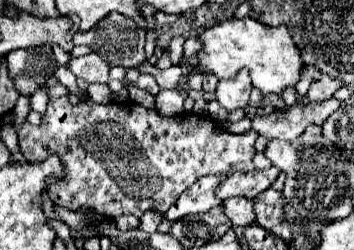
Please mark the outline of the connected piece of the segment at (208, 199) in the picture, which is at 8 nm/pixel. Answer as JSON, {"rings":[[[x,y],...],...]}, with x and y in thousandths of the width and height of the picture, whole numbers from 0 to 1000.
{"rings":[[[573,704],[562,712],[528,768],[506,784],[506,800],[472,840],[466,872],[472,880],[506,880],[528,856],[562,856],[585,848],[602,824],[619,824],[624,800],[607,784],[607,752],[624,728],[630,704]]]}

